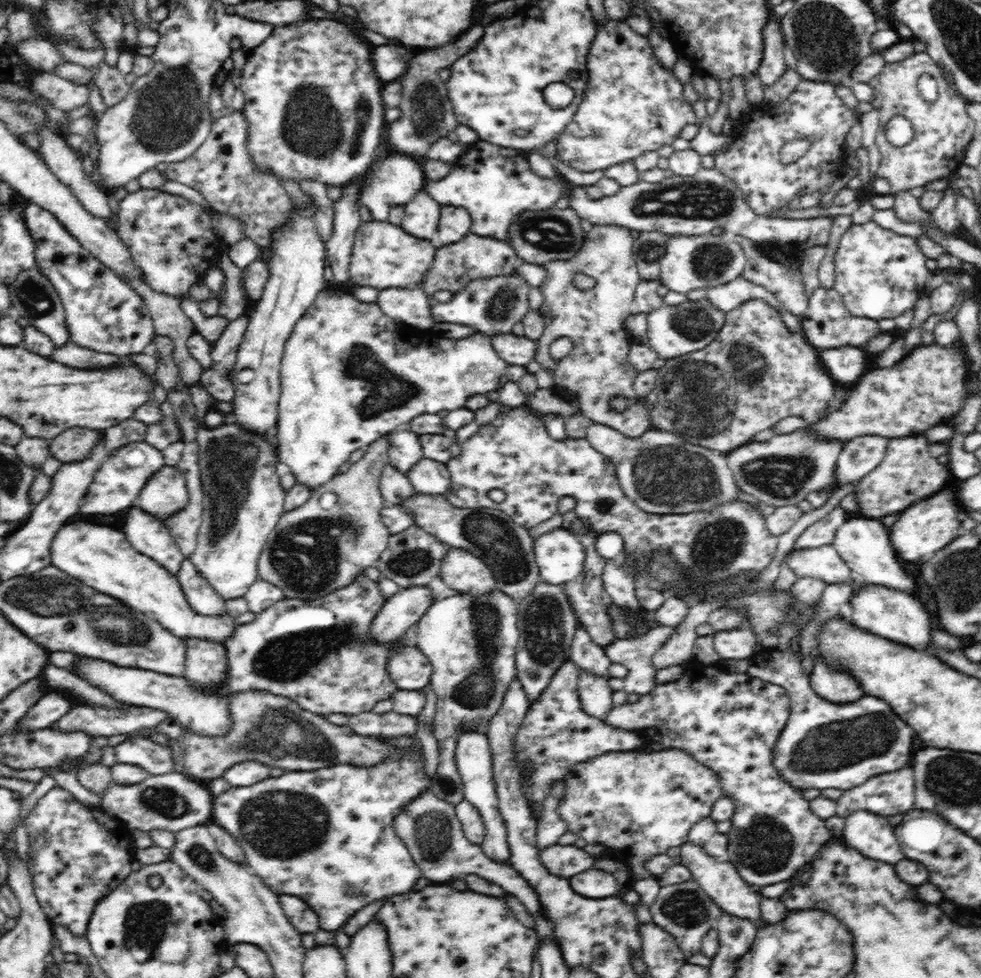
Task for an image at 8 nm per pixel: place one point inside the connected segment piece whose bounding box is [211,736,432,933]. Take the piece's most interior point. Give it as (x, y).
(304, 822)

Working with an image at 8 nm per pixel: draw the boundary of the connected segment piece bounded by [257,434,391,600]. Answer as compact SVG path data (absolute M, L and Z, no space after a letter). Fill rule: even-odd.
M388 435L368 444L359 461L352 463L345 473L334 475L318 490L313 490L311 498L305 504L285 511L276 529L267 537L257 567L258 578L281 588L286 598L316 600L340 588L346 588L356 580L356 576L363 574L366 568L375 567L375 563L387 550L386 546L391 537L381 520L381 511L388 503L383 500L379 488L384 465L389 463Z

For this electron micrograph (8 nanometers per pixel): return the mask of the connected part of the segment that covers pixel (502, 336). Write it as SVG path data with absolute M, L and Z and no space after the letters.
M498 333L490 337L492 346L498 356L509 365L526 367L535 360L537 349L536 340L523 336L514 336L510 333Z

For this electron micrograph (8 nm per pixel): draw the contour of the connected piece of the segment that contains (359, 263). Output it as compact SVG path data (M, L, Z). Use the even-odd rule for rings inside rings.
M389 221L362 222L355 234L349 264L350 285L369 286L378 291L419 286L422 277L432 266L436 249L435 241L416 238Z

